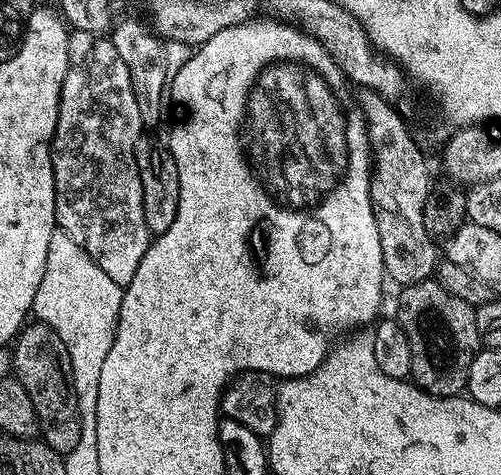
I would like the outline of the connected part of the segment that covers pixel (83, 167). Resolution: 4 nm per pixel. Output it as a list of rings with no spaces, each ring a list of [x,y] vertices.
[[[73,31],[69,37],[69,68],[67,69],[67,77],[63,81],[59,113],[57,114],[57,128],[53,134],[51,144],[53,148],[55,189],[57,190],[57,204],[55,205],[57,227],[62,231],[66,231],[89,254],[91,261],[95,261],[95,265],[99,265],[99,269],[103,269],[103,273],[107,273],[107,277],[111,277],[111,281],[118,283],[122,289],[128,287],[131,277],[135,277],[135,269],[139,269],[139,261],[143,261],[143,253],[147,253],[151,242],[151,234],[149,235],[150,220],[145,213],[147,198],[145,183],[143,178],[141,179],[142,168],[139,166],[137,152],[139,140],[142,138],[142,136],[140,137],[141,131],[143,132],[143,124],[139,117],[139,101],[135,101],[135,93],[131,85],[131,73],[127,73],[127,65],[123,65],[123,57],[119,57],[119,49],[115,49],[112,38]]]

